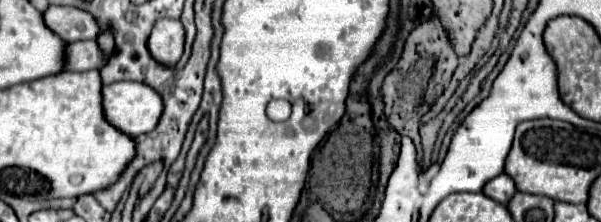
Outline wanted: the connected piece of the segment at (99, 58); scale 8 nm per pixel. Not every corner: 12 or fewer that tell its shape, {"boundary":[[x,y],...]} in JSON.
{"boundary":[[96,41],[70,43],[66,71],[100,71],[110,61]]}

